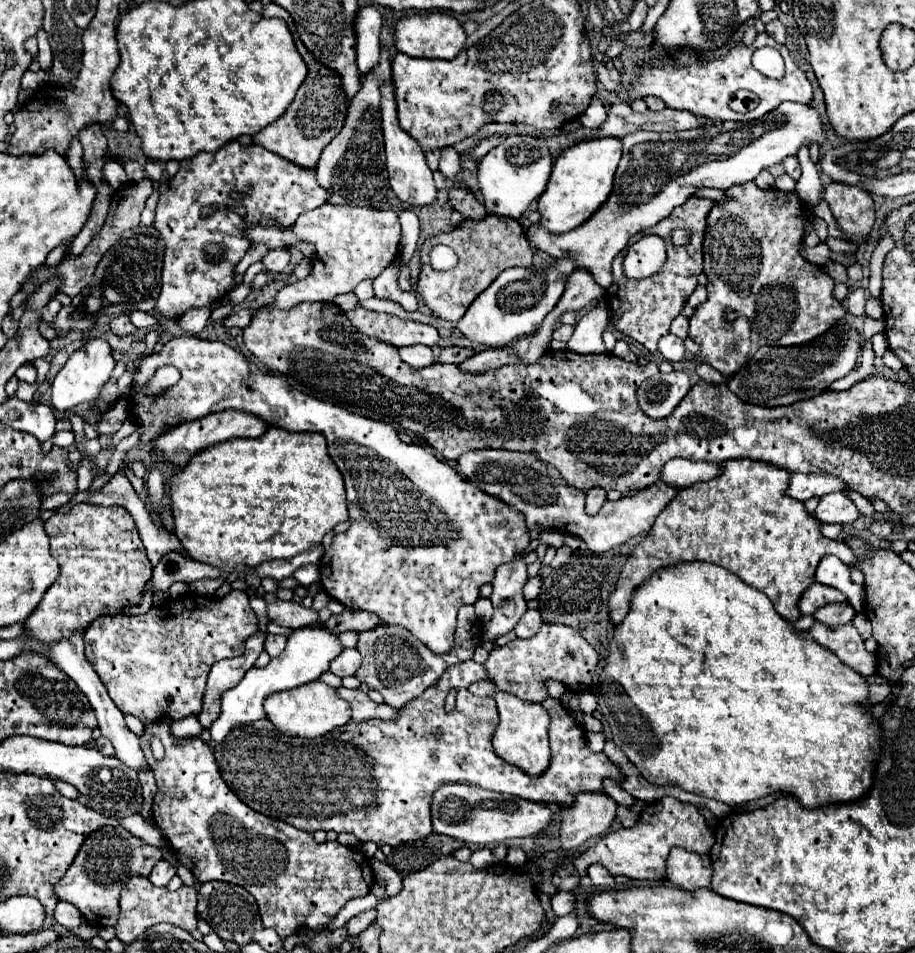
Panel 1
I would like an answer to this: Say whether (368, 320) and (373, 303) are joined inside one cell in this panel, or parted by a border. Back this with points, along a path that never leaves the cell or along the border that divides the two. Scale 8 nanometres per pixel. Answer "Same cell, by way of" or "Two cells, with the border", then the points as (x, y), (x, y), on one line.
Two cells, with the border (359, 306), (369, 309), (369, 311), (388, 313), (405, 321), (417, 321), (439, 329)

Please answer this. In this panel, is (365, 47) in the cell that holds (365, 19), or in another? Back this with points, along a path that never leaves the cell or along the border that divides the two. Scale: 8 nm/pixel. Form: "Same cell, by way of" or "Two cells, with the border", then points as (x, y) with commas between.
Same cell, by way of (367, 33)

